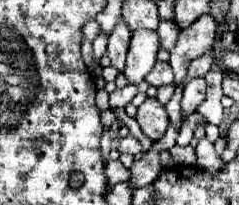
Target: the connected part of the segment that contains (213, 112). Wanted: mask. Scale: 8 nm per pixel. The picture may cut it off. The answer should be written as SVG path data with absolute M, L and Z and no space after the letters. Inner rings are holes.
M215 58L215 66L209 70L205 80L207 80L207 96L199 104L197 112L203 114L211 124L221 124L221 120L223 120L223 106L221 106L221 98L223 98L223 92L221 92L223 70L219 68L219 60L217 58Z

